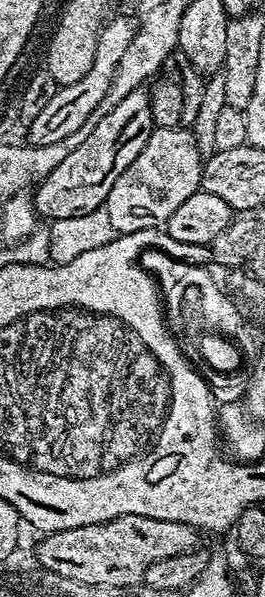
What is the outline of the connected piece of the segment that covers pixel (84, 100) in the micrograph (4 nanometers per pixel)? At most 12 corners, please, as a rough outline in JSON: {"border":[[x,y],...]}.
{"border":[[111,17],[92,68],[29,124],[29,145],[56,144],[90,121],[138,30]]}

